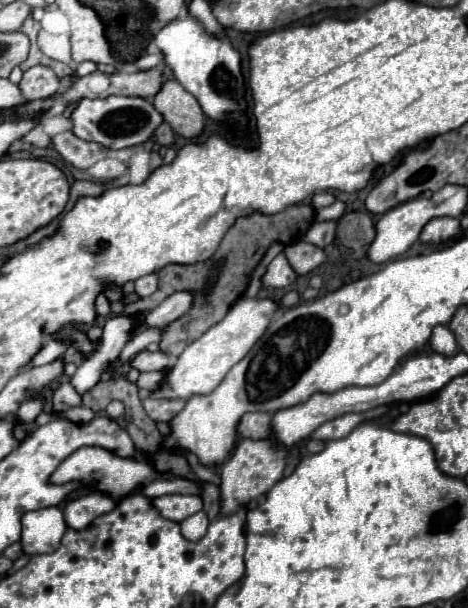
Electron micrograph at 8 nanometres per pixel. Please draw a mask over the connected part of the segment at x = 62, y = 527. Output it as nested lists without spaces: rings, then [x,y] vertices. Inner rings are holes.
[[[45,507],[23,515],[21,547],[29,555],[51,553],[59,547],[63,533],[67,531],[63,513],[59,507]]]

